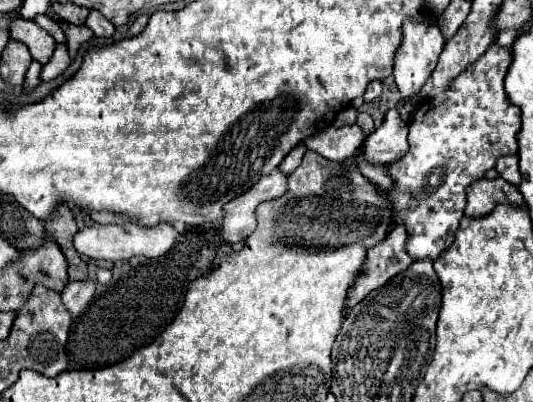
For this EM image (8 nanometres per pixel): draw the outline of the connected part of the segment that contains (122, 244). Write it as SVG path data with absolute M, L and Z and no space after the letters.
M92 224L82 228L74 236L74 246L80 254L88 258L100 258L100 260L130 260L132 256L148 256L158 258L164 256L176 242L178 230L170 224L158 224L156 228L144 228L136 224Z

